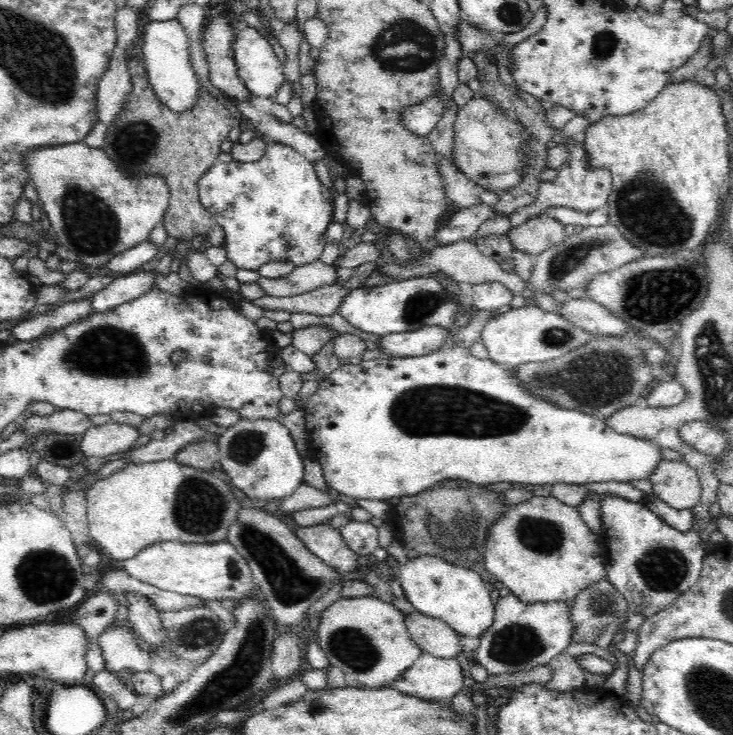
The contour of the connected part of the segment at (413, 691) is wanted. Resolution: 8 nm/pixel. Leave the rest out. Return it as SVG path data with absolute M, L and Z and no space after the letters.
M422 652L420 658L417 658L407 671L400 674L390 687L399 690L402 694L410 694L424 700L446 701L462 691L463 684L464 674L457 658L436 658L431 654Z

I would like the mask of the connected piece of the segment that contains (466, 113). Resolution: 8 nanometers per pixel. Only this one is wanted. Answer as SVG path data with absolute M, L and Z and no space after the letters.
M481 94L470 99L460 110L454 122L454 164L470 180L484 190L504 192L518 186L524 172L525 152L523 145L530 133L520 121L512 120L510 114L496 100Z

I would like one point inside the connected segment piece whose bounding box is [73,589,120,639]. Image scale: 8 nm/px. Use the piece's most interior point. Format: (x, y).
(98, 611)

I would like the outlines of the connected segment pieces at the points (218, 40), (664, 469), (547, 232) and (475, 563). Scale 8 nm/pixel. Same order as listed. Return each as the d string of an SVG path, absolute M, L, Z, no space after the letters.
M225 13L210 19L207 24L202 44L207 54L209 79L228 97L250 101L252 94L240 78L234 62L232 46L237 36L234 30L230 16Z
M662 459L647 479L652 483L651 492L676 510L691 510L700 500L703 489L700 477L687 462Z
M542 214L516 226L506 236L515 250L538 257L542 252L563 244L570 231L558 219Z
M457 479L442 483L418 494L398 497L396 504L389 503L387 523L405 548L408 558L430 554L446 562L476 571L488 584L494 580L484 568L486 534L490 527L503 518L510 507L502 504L500 492L492 492L486 486L476 486L470 481Z

